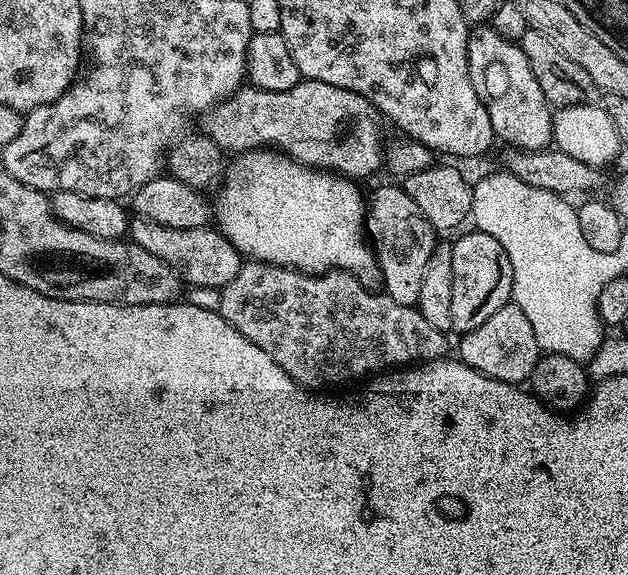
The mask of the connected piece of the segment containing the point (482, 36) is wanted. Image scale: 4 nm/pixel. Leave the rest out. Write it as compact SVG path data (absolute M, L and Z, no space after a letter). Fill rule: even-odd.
M477 27L472 30L469 39L469 74L471 83L475 83L475 95L487 107L487 115L491 119L494 138L498 142L506 141L517 151L548 149L553 140L553 114L549 100L543 95L543 87L539 87L539 79L535 79L535 71L531 71L527 55L523 55L520 44L499 35L491 27Z

